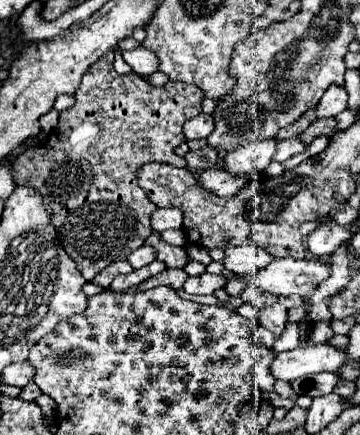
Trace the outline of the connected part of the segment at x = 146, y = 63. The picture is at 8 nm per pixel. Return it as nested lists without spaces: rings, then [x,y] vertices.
[[[138,47],[134,51],[124,51],[122,57],[132,67],[132,71],[142,75],[142,77],[152,75],[152,73],[158,71],[158,57],[144,47]]]

